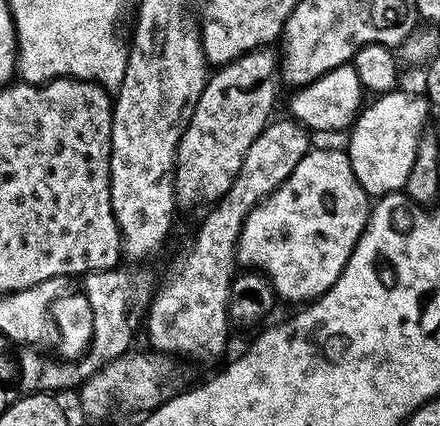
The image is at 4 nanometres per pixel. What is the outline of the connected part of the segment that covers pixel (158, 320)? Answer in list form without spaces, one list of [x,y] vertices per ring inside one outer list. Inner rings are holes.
[[[292,118],[286,120],[274,119],[265,125],[264,130],[251,142],[247,154],[243,154],[243,166],[239,166],[239,174],[235,174],[235,182],[231,182],[231,190],[218,198],[217,203],[208,209],[209,212],[201,220],[193,241],[173,260],[173,269],[165,281],[160,281],[159,287],[152,293],[147,305],[147,315],[144,317],[145,328],[149,331],[148,347],[152,351],[174,358],[190,356],[193,360],[209,360],[212,356],[221,356],[229,344],[229,295],[233,285],[233,277],[238,271],[237,243],[243,230],[243,222],[247,214],[256,204],[261,204],[287,178],[291,178],[291,170],[303,162],[305,155],[311,151],[311,133]]]

